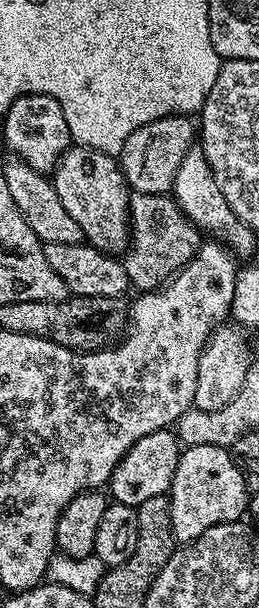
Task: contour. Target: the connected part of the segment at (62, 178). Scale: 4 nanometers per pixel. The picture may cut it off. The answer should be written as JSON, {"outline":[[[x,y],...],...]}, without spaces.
{"outline":[[[73,145],[56,162],[56,170],[51,172],[50,178],[58,193],[58,201],[62,201],[66,213],[78,221],[85,240],[91,246],[109,253],[127,251],[130,242],[130,188],[113,156],[98,149]]]}

